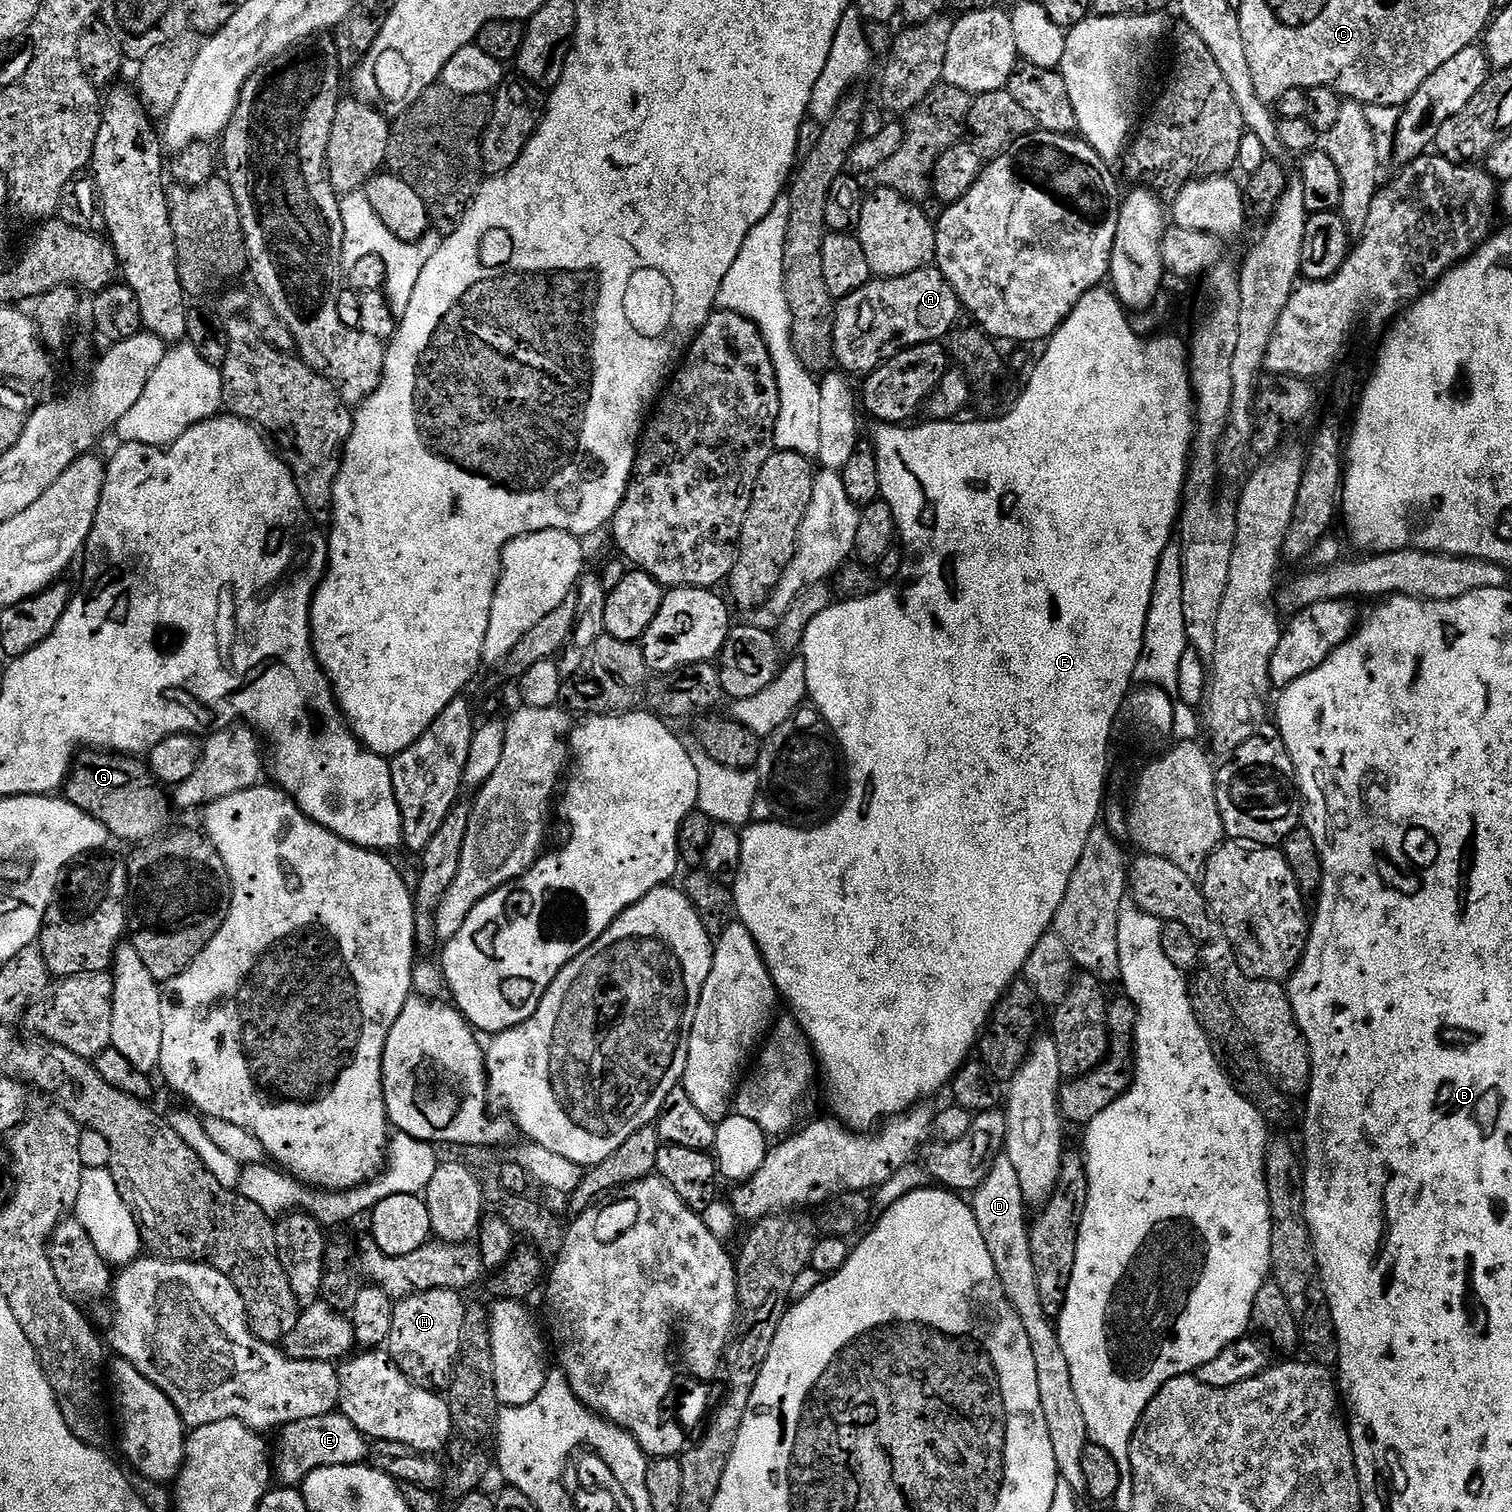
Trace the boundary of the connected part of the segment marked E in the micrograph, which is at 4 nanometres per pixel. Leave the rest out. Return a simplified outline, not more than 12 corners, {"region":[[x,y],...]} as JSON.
{"region":[[339,1411],[287,1424],[274,1472],[296,1486],[365,1459],[366,1437]]}

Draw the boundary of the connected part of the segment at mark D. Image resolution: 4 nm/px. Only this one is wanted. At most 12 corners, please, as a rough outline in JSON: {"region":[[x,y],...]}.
{"region":[[1005,1152],[970,1203],[1014,1300],[1038,1293],[1028,1201]]}

